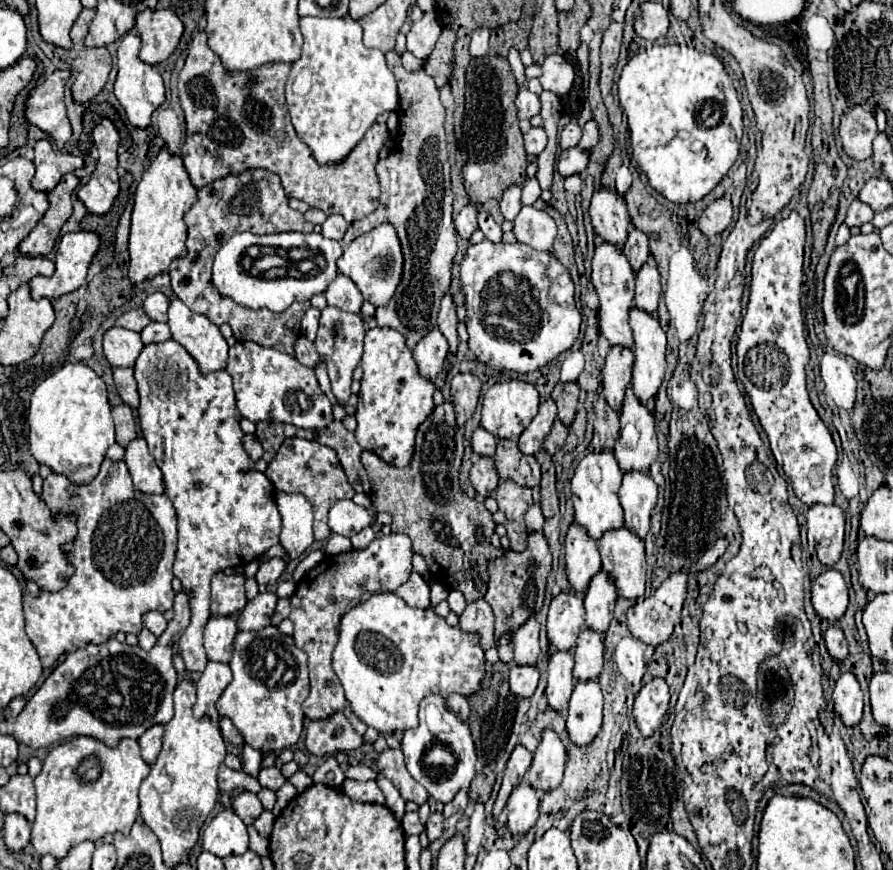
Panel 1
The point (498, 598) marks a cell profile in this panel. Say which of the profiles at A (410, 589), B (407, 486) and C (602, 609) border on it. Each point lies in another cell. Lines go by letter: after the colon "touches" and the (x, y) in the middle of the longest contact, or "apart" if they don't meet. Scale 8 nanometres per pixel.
A: apart
B: touches (488, 572)
C: apart

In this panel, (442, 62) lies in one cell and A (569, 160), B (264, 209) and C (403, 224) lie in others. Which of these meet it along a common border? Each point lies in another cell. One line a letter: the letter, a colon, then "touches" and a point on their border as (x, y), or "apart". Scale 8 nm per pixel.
A: apart
B: apart
C: touches (431, 77)

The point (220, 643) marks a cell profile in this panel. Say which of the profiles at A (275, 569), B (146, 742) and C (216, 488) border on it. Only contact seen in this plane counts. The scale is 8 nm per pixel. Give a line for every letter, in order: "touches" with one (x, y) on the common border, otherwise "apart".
A: apart
B: apart
C: touches (202, 639)

